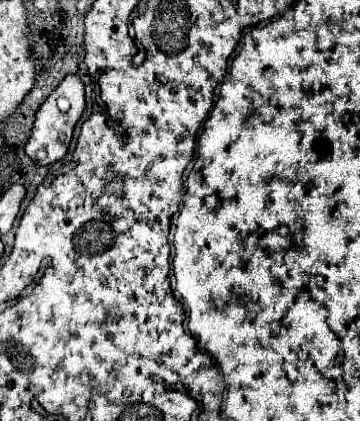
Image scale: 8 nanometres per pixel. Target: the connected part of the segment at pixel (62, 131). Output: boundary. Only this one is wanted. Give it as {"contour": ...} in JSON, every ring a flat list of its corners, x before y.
{"contour":[[65,75,65,79,59,83,59,87,45,99,45,103,35,113,35,123,31,137,25,143,25,153,39,165,51,165,65,157,75,123,79,121,81,113,85,109,85,95,83,95,83,83,77,75]]}

